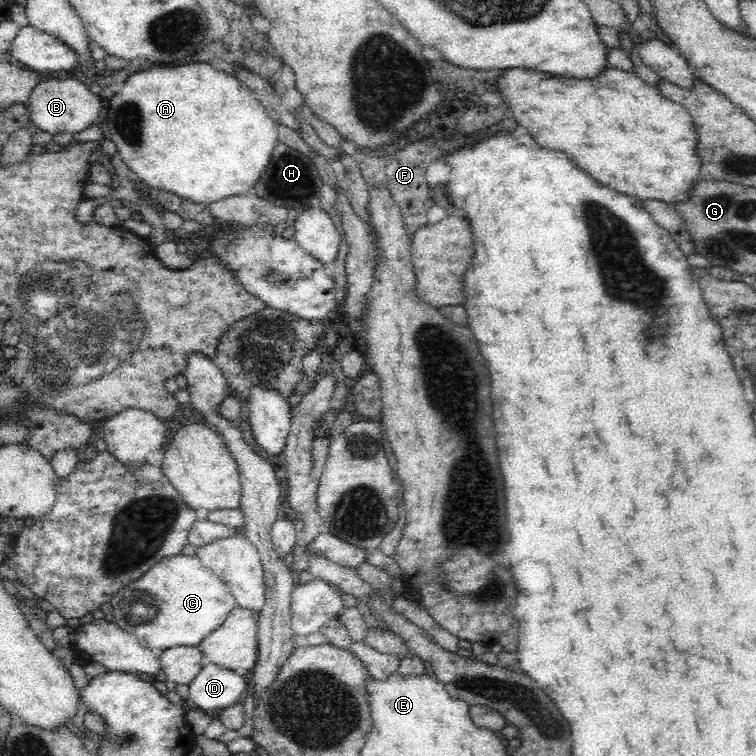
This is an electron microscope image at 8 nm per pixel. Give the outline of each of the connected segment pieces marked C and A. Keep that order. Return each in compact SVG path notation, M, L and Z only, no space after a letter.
M197 556L164 558L110 598L109 619L129 632L138 644L161 653L175 646L199 647L237 607L228 584L206 568Z
M211 62L208 64L188 64L188 66L178 66L178 68L152 68L146 72L132 74L120 93L116 93L110 101L107 122L111 141L116 145L120 158L132 172L136 172L140 180L144 180L151 188L168 191L180 198L192 201L192 203L206 206L231 196L253 193L253 186L266 170L275 146L279 142L277 124L267 115L267 110L260 104L253 92L242 81L233 76L228 68Z

